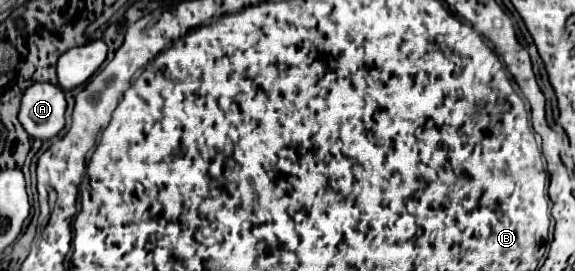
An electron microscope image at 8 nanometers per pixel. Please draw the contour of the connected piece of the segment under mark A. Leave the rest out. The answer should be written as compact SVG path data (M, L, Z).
M37 82L31 84L21 98L19 122L31 138L49 140L63 130L65 108L65 94L59 86Z

